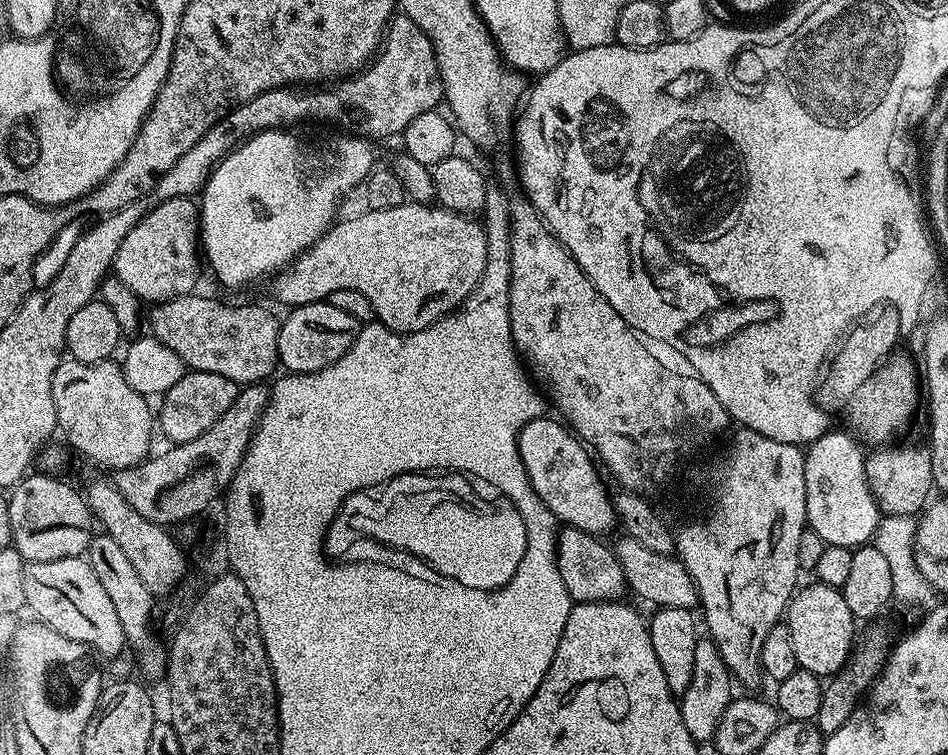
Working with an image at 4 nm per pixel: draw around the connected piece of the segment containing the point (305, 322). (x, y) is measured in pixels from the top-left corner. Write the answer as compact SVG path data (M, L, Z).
M319 300L313 304L297 304L285 320L279 321L278 348L276 359L281 369L289 373L317 372L332 364L350 350L356 340L358 322L346 314L346 310L338 310L338 306Z

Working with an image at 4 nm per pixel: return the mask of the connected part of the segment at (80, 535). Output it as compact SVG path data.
M56 474L25 475L11 489L8 496L8 513L10 514L10 530L12 531L11 547L18 549L25 562L50 562L58 558L84 556L88 544L94 535L94 517L87 500L79 491L76 492Z

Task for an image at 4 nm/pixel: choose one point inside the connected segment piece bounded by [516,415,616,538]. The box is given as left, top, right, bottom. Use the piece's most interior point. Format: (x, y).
(556, 462)

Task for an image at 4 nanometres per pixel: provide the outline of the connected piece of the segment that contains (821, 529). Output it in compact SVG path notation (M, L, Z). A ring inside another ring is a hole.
M829 430L807 445L804 458L806 514L808 515L807 527L814 534L818 534L818 538L823 540L825 545L833 544L834 546L855 550L867 545L873 539L882 513L876 507L864 478L865 455L865 449L844 430L841 430L841 432Z

